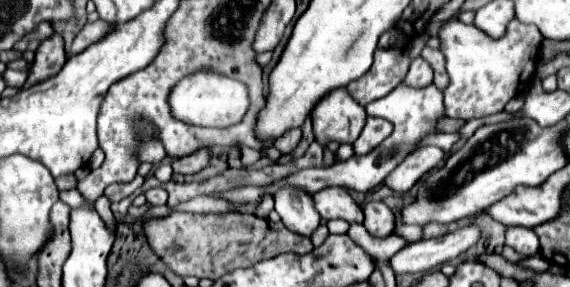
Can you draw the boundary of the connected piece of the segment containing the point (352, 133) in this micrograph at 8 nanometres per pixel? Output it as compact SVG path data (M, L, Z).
M346 87L326 93L310 115L320 145L326 145L328 141L354 143L366 121L364 107L350 97Z

